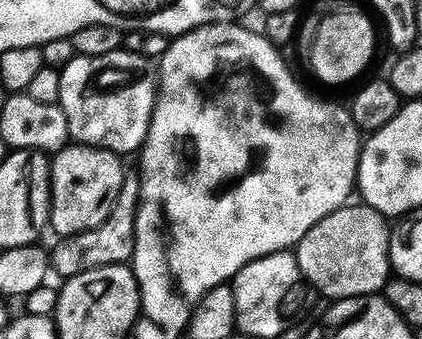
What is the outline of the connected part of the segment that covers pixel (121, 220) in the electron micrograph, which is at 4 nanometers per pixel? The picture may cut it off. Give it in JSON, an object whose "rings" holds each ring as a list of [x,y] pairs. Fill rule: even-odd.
{"rings":[[[130,171],[123,176],[120,195],[114,204],[114,210],[100,223],[100,227],[61,238],[58,246],[48,253],[48,265],[59,273],[59,278],[75,277],[89,269],[105,265],[120,265],[129,262],[134,256],[134,228],[138,210],[138,174]]]}

